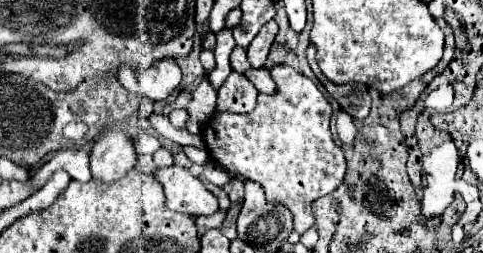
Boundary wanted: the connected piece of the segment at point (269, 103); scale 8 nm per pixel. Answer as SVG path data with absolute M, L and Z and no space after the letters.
M288 65L274 67L272 77L278 85L276 95L260 93L256 109L246 115L212 115L202 133L210 157L220 161L232 175L238 173L244 179L258 181L270 203L286 205L292 211L294 229L302 235L316 225L310 205L342 183L346 159L332 141L328 127L332 105L322 91Z

